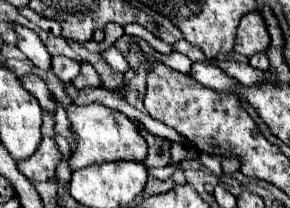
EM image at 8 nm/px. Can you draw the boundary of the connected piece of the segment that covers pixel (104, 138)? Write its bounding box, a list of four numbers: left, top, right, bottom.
[66,103,148,169]

